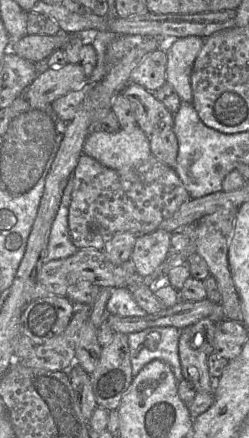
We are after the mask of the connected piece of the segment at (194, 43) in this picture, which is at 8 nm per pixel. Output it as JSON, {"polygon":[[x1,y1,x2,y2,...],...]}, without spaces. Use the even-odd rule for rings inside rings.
{"polygon":[[199,36,178,38,167,50,166,82,175,89,181,101,192,103,191,73,194,61,202,49,204,41,205,39]]}

